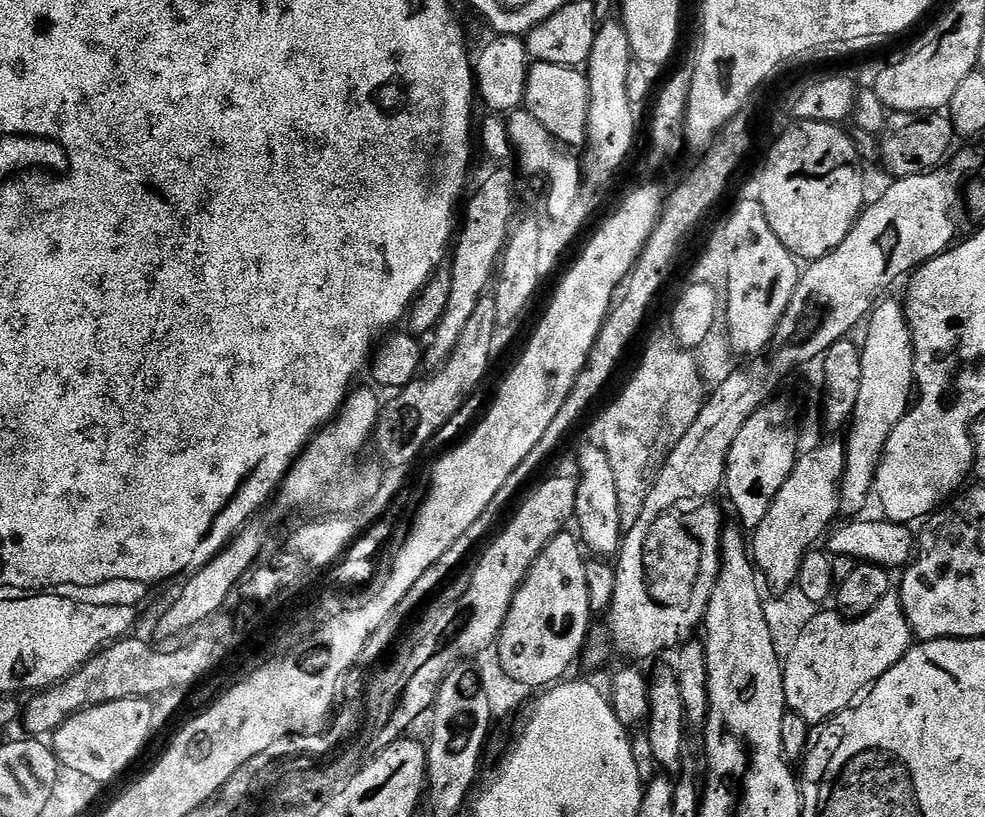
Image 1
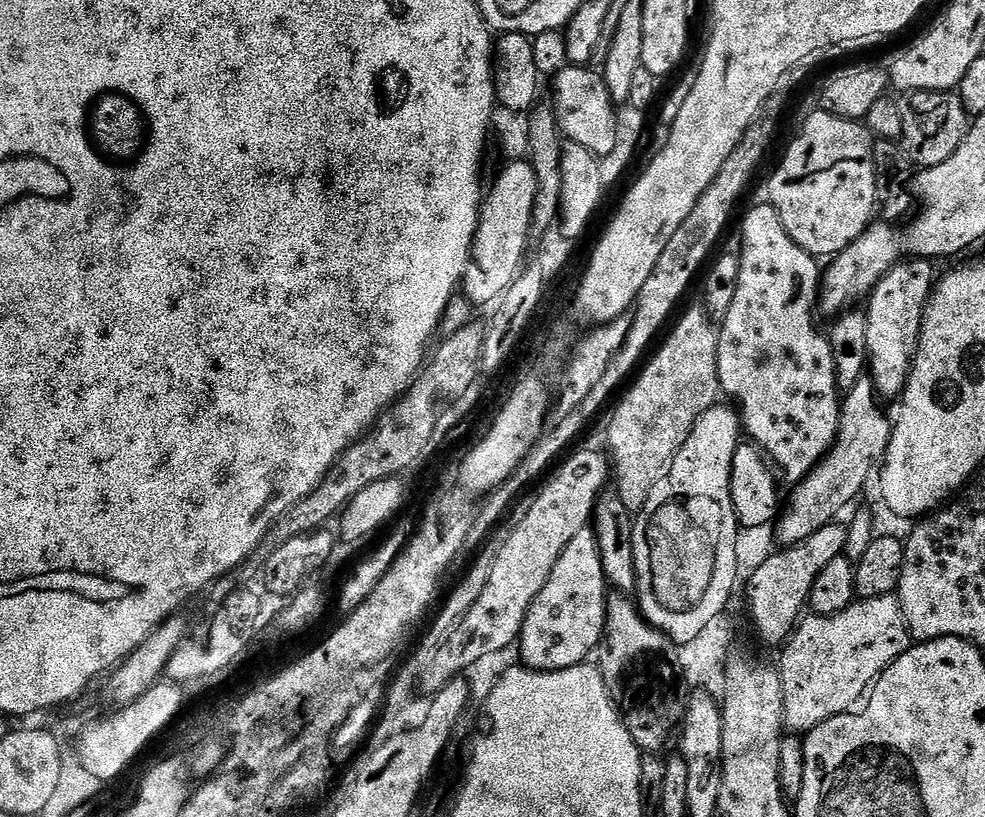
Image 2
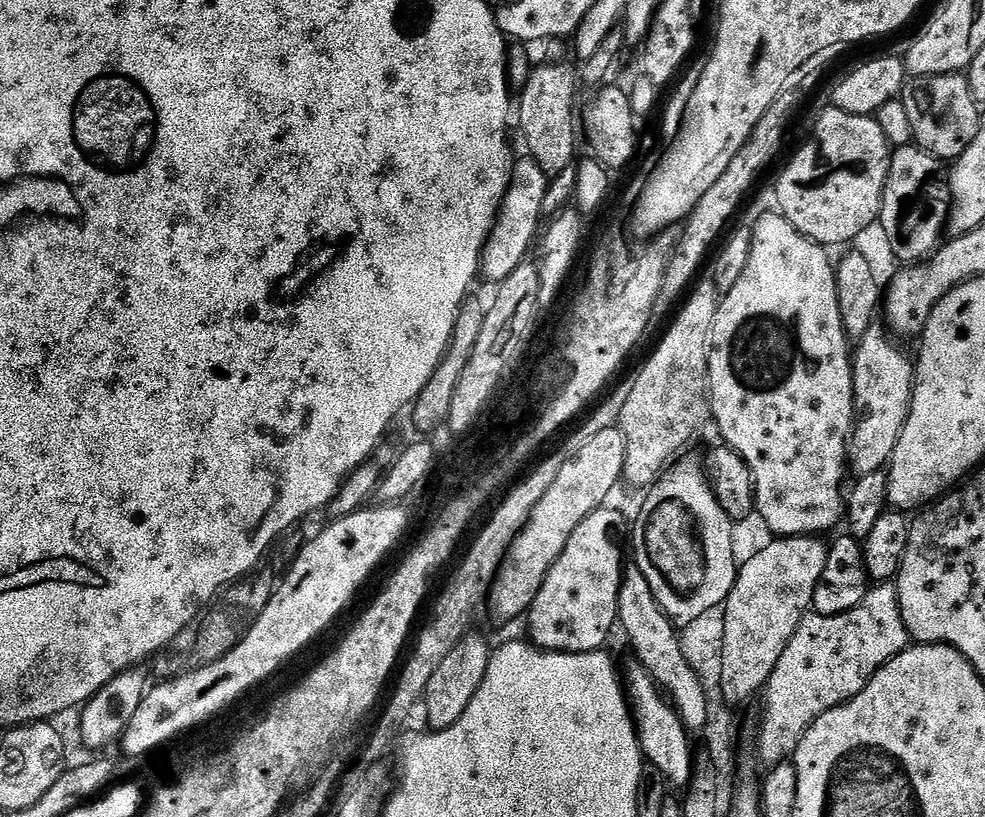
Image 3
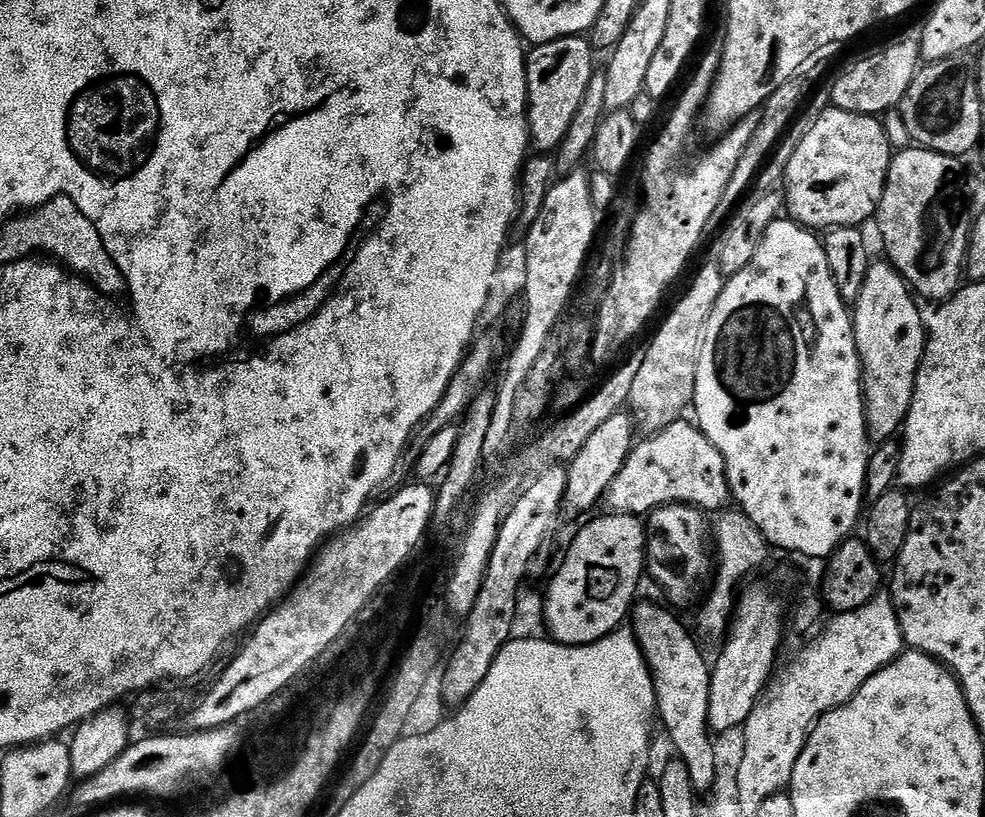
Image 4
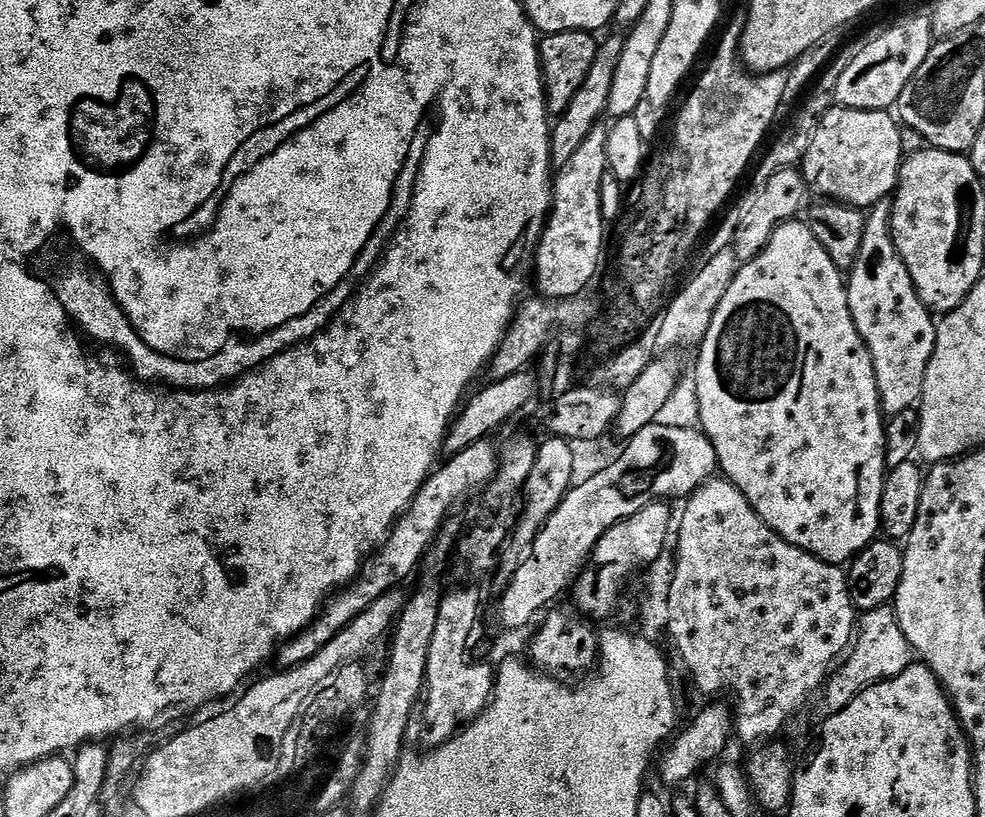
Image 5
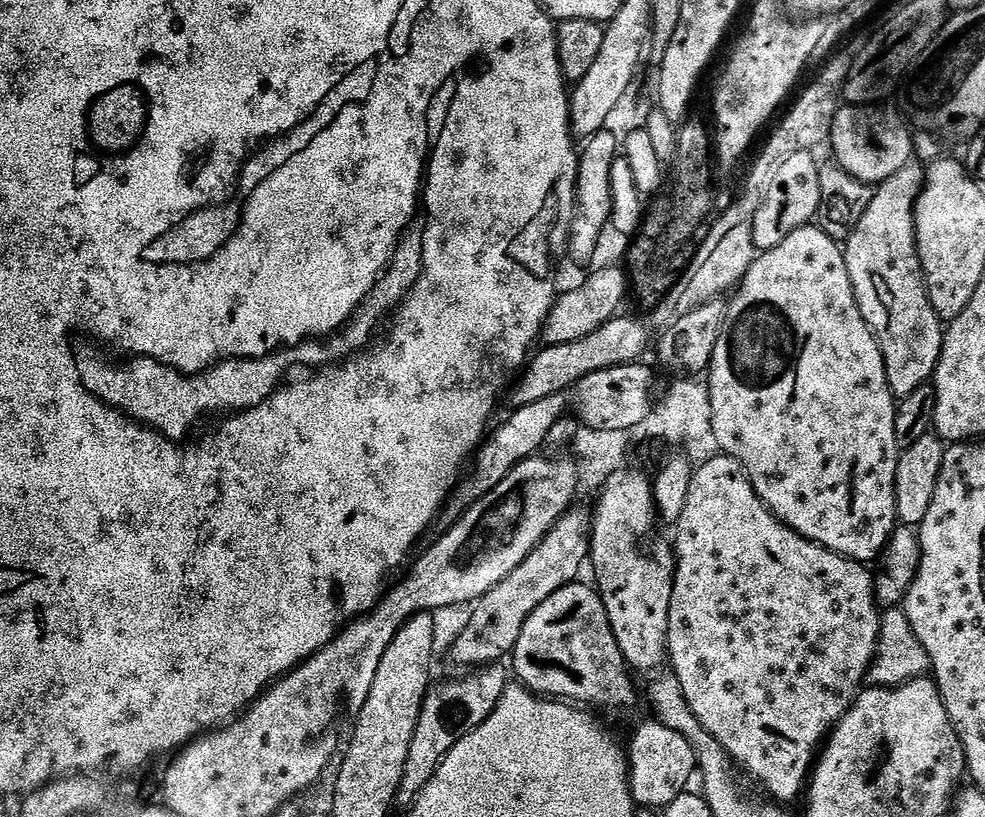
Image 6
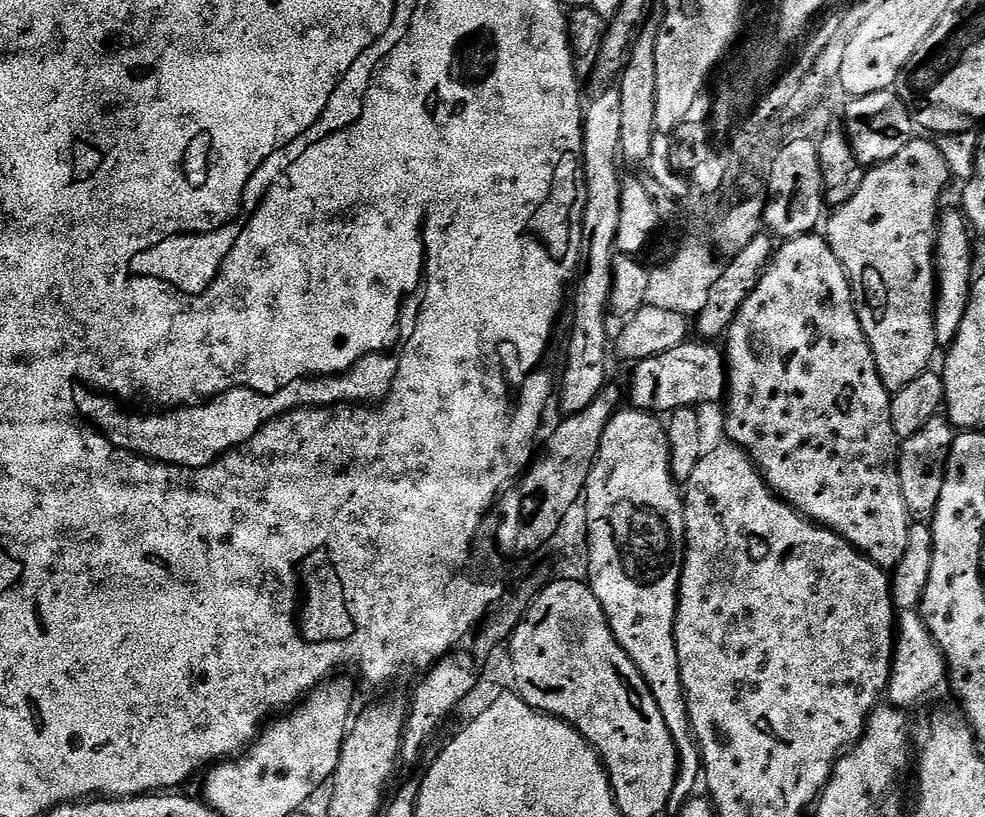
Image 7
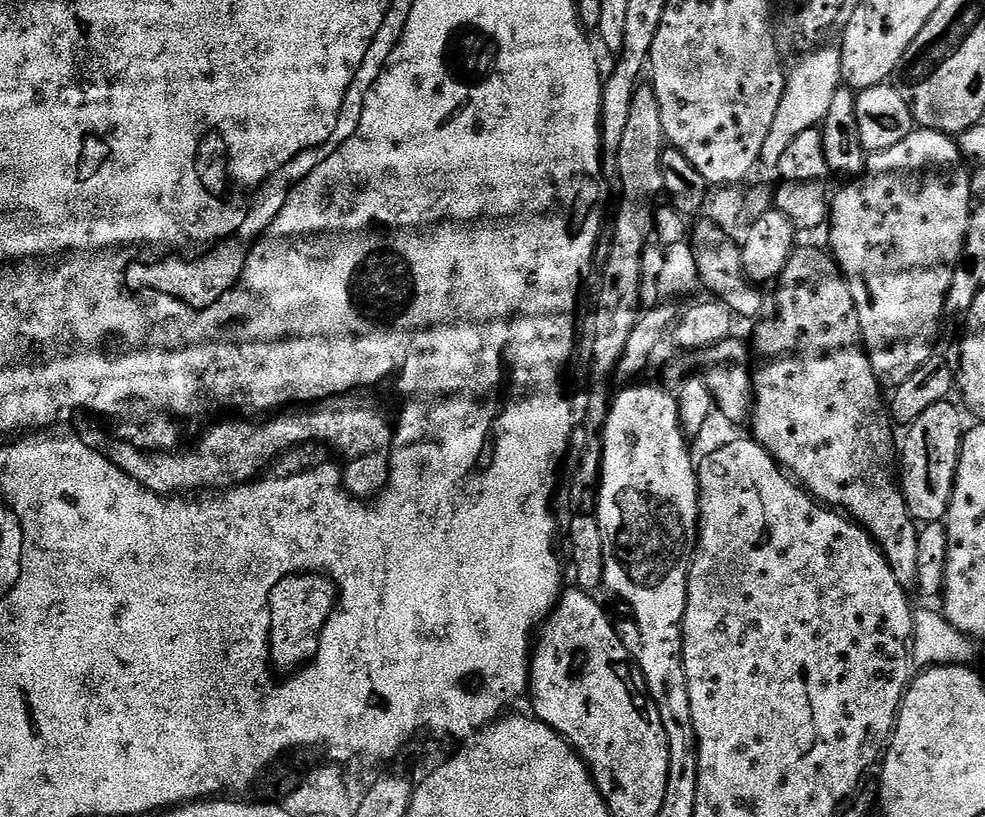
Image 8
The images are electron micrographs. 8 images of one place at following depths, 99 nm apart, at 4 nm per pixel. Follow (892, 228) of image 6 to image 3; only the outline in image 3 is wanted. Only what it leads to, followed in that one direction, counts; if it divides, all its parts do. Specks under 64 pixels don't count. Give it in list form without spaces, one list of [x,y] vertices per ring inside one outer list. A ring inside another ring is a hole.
[[[873,322],[854,348],[852,401],[856,407],[856,415],[852,437],[848,440],[848,468],[856,478],[887,469],[908,417],[912,401],[914,360],[895,342],[897,343],[883,323]]]

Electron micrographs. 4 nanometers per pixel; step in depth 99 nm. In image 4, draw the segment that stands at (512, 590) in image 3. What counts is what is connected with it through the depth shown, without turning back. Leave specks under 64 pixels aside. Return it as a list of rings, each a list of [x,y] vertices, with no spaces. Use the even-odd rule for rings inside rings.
[[[627,411],[614,414],[603,426],[598,426],[590,438],[586,438],[586,446],[578,450],[578,454],[567,465],[568,481],[564,494],[565,509],[572,512],[588,512],[596,503],[603,501],[608,495],[608,487],[614,482],[626,462],[626,458],[634,447],[632,435],[637,435],[638,429],[633,417]]]

